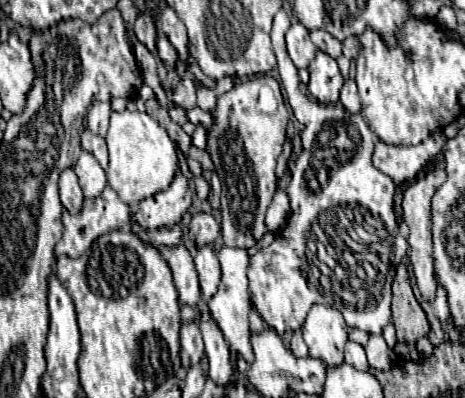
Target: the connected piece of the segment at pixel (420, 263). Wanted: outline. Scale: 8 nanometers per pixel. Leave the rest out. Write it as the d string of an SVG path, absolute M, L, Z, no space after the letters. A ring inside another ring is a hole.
M432 170L432 172L426 172L422 176L418 176L403 194L402 209L403 209L403 221L408 224L410 228L410 238L408 238L408 244L410 244L410 262L412 262L412 270L414 270L414 276L416 276L416 284L422 292L422 298L432 302L434 296L436 296L436 274L434 274L434 258L432 258L432 220L430 220L430 200L434 196L434 192L446 182L446 172L444 170Z

